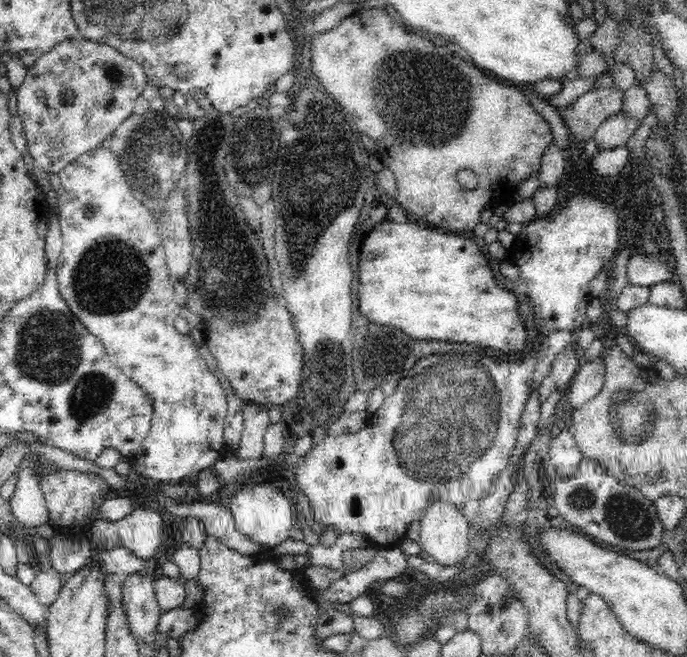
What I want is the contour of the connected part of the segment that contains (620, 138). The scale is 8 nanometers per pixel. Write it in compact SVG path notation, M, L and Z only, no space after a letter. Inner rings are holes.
M618 110L614 116L610 116L608 120L604 120L596 132L594 132L594 142L597 150L606 148L616 148L616 146L624 145L628 142L628 138L640 126L637 118L623 114Z

